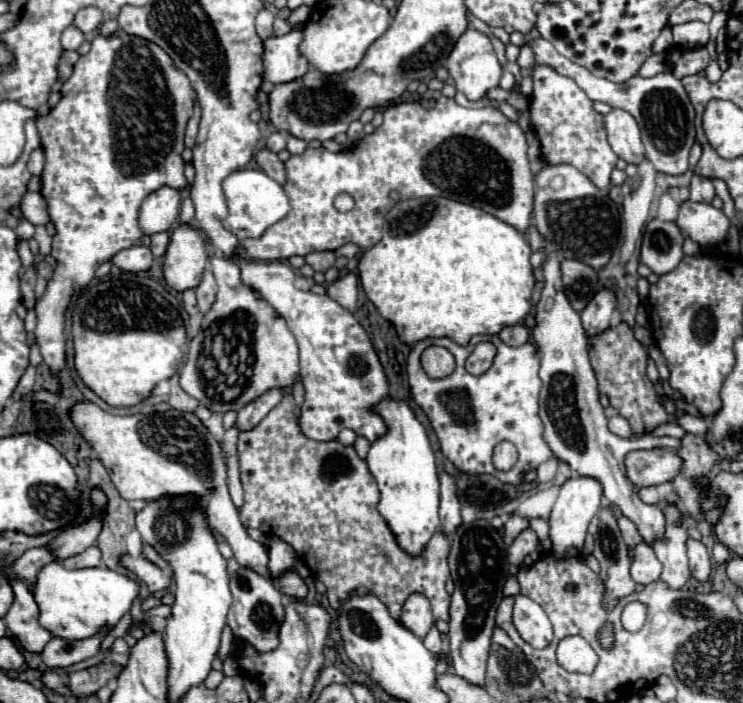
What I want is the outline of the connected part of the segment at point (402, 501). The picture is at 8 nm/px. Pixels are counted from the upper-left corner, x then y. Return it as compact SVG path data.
M382 401L374 407L382 413L388 433L380 437L372 447L366 459L370 473L374 475L380 489L378 511L388 523L390 531L396 535L396 543L402 551L412 557L420 557L430 537L440 531L438 505L440 505L440 481L436 459L426 435L426 429L416 419L408 403L400 401Z

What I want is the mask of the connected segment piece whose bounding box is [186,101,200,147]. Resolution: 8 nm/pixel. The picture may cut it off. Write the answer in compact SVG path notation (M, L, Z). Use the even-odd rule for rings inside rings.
M194 103L194 115L188 121L188 129L186 129L186 147L194 147L194 139L196 139L196 131L198 131L198 119L200 119L200 103Z

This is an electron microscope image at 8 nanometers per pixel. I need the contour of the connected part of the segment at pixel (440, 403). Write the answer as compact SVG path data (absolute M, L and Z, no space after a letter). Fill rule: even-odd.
M476 335L466 347L452 339L424 339L418 341L408 355L408 383L416 405L426 413L432 429L440 441L442 453L456 465L456 469L472 475L488 473L508 485L522 485L524 473L536 469L542 461L554 453L544 441L544 423L538 417L538 395L540 395L540 357L532 343L522 347L510 347L500 341L498 335ZM492 341L498 345L494 365L484 375L470 375L464 367L468 355L476 343ZM430 345L446 347L456 357L456 369L450 377L430 379L420 363L420 355ZM510 439L518 449L518 463L510 471L498 471L492 465L492 451L500 441Z

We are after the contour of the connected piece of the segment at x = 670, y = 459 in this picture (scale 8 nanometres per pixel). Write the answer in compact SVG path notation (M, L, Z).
M650 449L650 451L632 451L624 459L626 473L632 485L650 487L670 481L680 471L680 457L674 451Z

